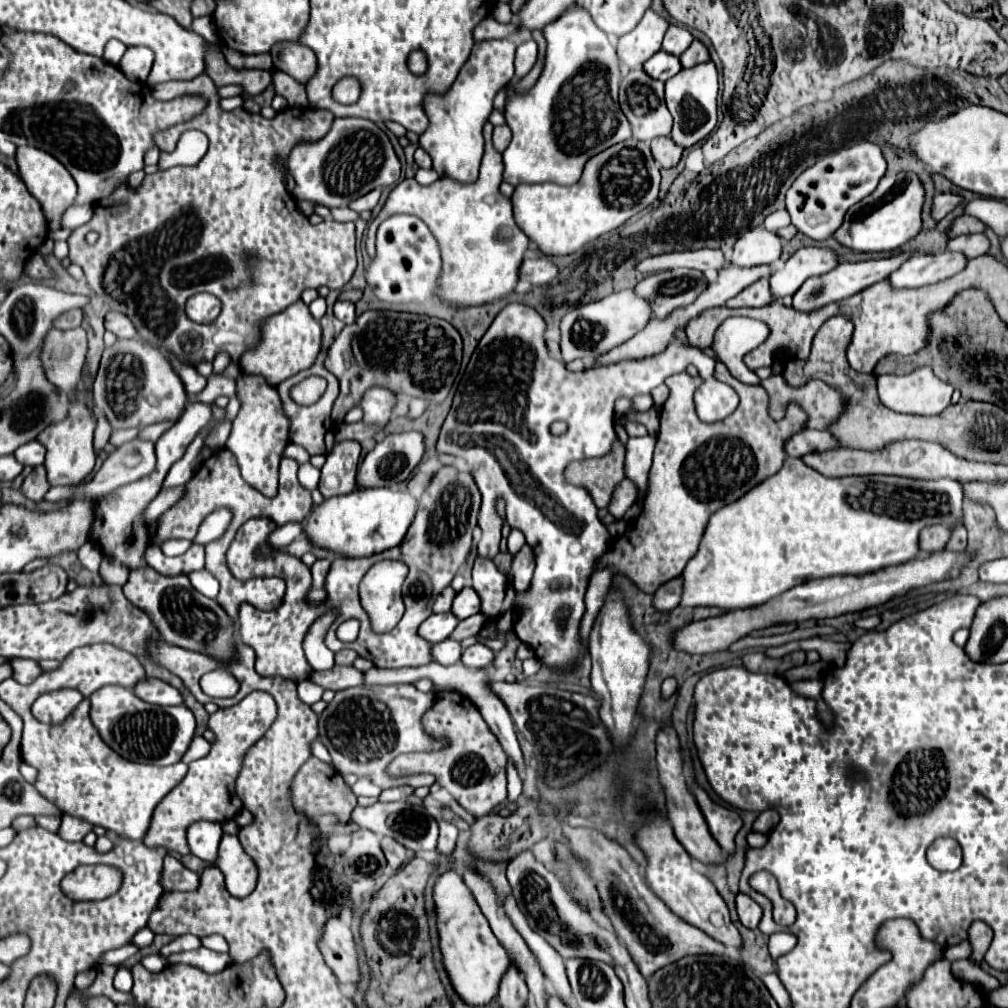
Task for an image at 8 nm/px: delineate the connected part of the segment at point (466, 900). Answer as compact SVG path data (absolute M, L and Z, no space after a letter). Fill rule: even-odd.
M449 869L437 877L433 885L433 903L437 915L439 949L455 993L467 1005L489 1005L497 997L499 983L509 969L507 951L491 933L485 915L457 869Z

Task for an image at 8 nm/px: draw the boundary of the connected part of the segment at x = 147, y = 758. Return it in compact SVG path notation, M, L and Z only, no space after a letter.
M107 685L97 689L91 697L91 723L97 727L101 739L121 757L137 763L173 765L181 761L195 735L195 717L185 705L161 707L141 701L131 689Z

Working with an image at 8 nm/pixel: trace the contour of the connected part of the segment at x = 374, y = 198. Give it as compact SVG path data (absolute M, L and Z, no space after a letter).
M373 189L371 193L367 193L367 195L351 201L349 207L351 207L353 211L357 211L357 213L361 213L361 211L371 211L371 209L377 205L379 195L381 195L381 189Z

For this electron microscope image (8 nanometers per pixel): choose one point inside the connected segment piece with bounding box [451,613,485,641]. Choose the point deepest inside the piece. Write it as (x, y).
(471, 626)

